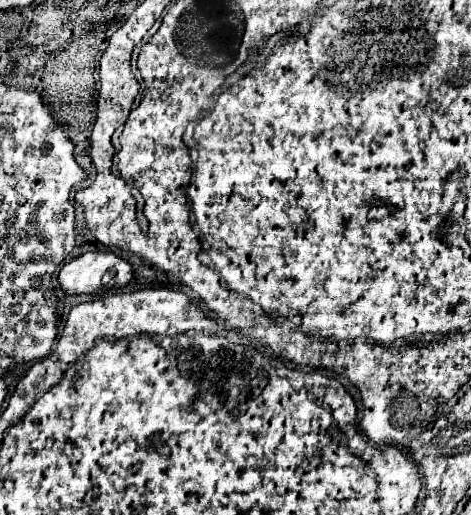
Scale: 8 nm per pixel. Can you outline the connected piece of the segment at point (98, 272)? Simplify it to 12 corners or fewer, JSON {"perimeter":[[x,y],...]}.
{"perimeter":[[110,251],[84,253],[58,273],[68,295],[124,287],[132,265]]}

